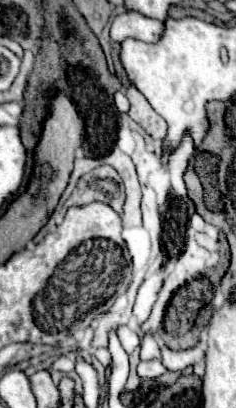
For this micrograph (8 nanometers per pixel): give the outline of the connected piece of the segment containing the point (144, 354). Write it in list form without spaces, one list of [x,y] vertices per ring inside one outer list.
[[[147,333],[141,341],[141,359],[147,361],[147,359],[155,359],[159,357],[159,343],[155,339],[155,333]]]

